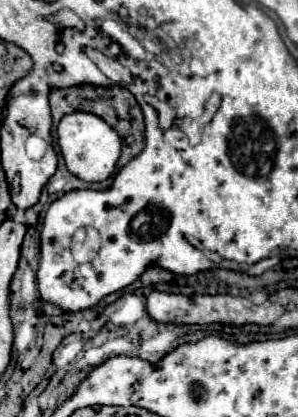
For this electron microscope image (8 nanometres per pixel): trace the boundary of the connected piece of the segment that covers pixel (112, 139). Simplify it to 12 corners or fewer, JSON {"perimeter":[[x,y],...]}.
{"perimeter":[[62,117],[68,171],[88,183],[116,169],[122,141],[100,117]]}

